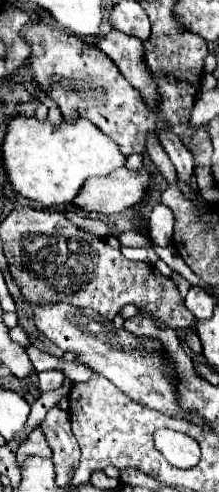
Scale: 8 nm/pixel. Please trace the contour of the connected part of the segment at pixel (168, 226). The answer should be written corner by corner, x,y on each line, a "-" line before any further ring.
157,204
153,212
149,214
149,228
151,228
151,240
157,246
171,246
173,236
173,214
167,206

